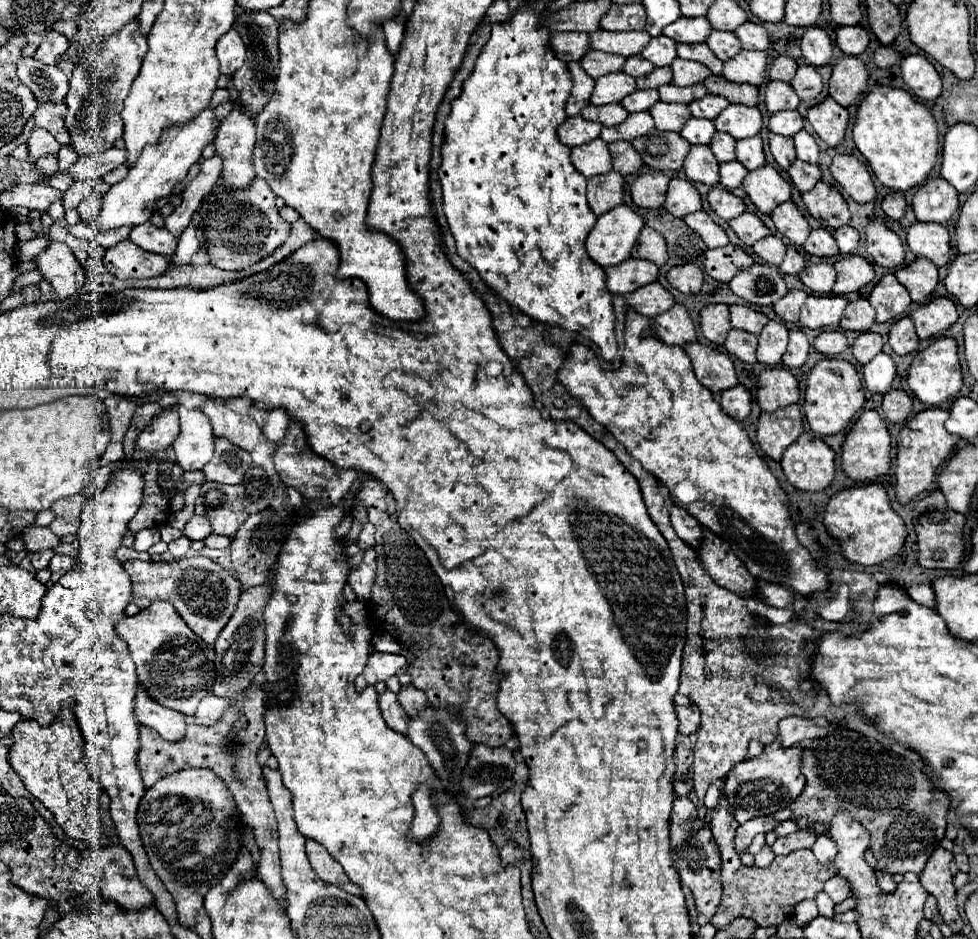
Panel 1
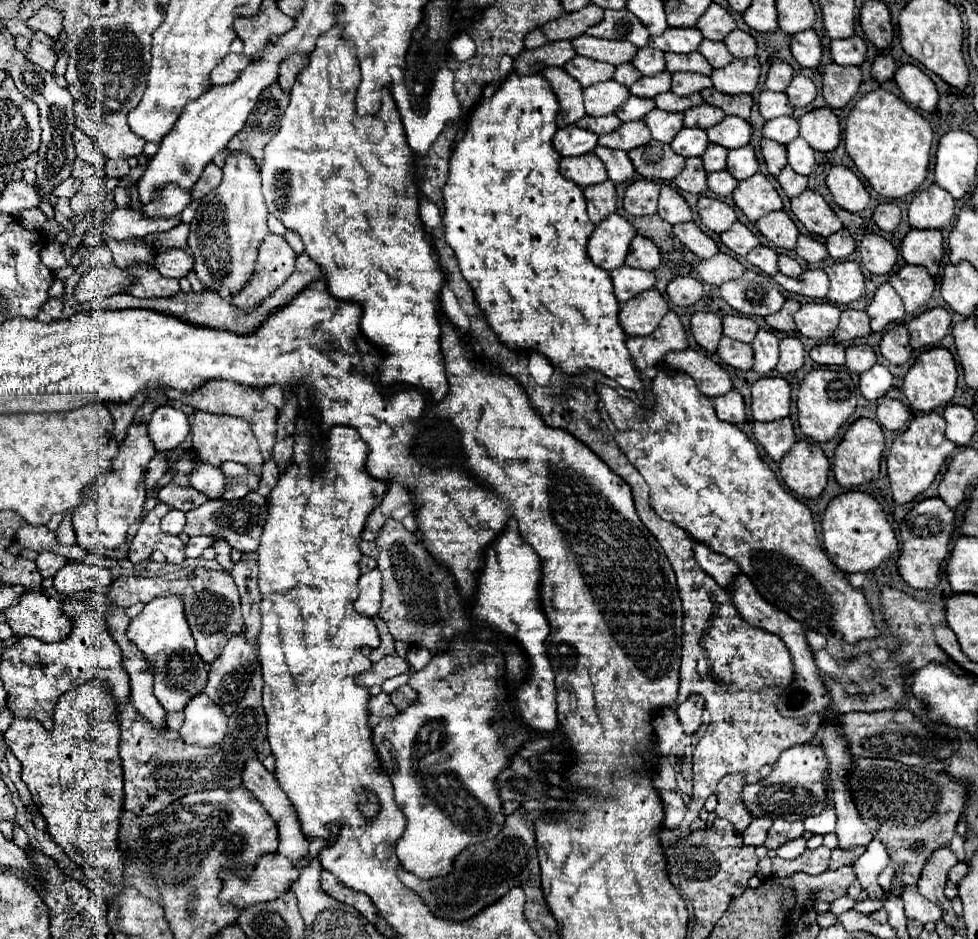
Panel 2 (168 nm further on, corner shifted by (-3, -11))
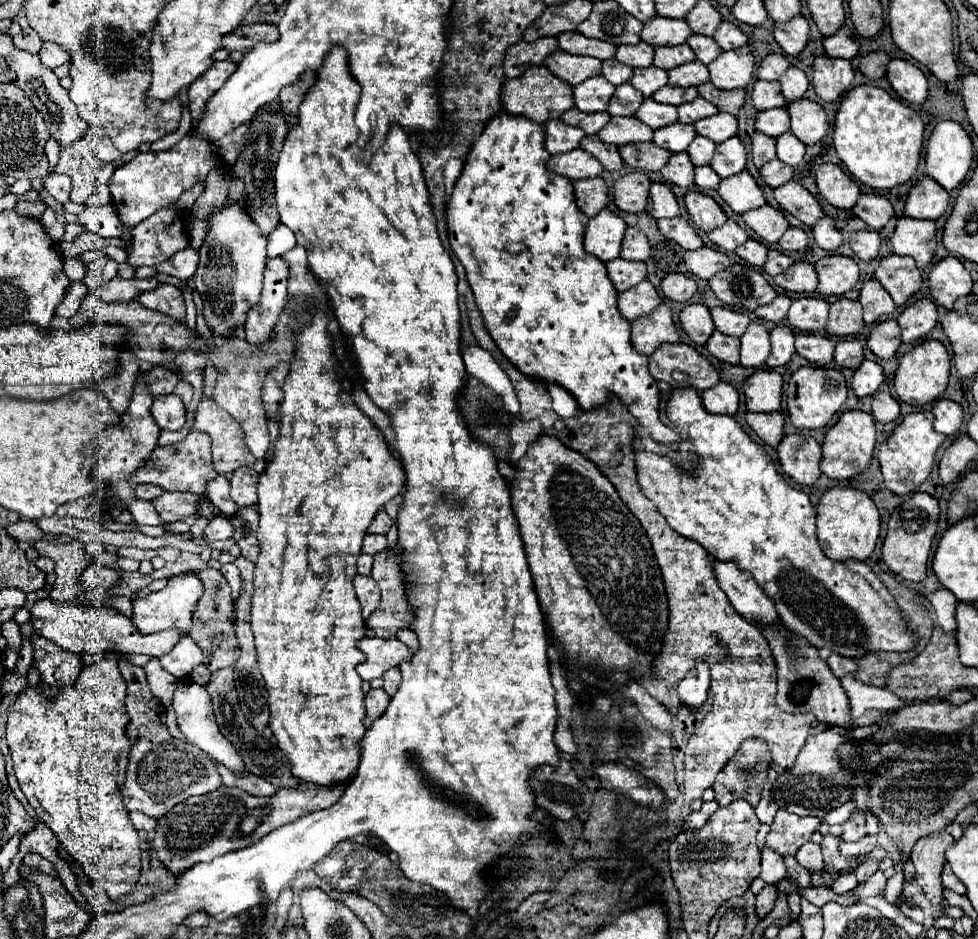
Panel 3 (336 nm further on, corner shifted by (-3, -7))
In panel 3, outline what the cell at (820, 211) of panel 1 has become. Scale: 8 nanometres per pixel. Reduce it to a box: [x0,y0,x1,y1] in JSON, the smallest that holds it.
[774,180,824,226]

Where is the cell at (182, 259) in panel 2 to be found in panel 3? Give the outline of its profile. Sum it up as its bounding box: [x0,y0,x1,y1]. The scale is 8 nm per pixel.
[134,246,198,280]

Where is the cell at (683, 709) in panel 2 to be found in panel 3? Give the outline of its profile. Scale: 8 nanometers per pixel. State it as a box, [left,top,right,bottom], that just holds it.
[678,660,710,708]

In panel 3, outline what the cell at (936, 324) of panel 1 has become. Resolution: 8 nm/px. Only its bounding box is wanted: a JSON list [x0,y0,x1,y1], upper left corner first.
[896,298,938,344]

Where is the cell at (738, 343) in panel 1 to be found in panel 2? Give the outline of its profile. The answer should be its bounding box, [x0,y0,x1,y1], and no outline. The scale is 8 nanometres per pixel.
[718,338,754,370]

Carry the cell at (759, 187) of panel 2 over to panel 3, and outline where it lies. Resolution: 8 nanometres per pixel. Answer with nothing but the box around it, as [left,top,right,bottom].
[718,170,766,214]

